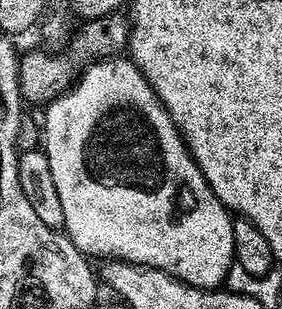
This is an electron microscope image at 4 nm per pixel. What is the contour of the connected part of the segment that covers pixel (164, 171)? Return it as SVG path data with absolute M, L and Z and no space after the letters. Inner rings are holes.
M116 55L110 59L97 59L88 63L86 67L88 68L84 70L83 77L80 75L66 91L60 93L46 105L47 117L41 120L41 148L49 158L49 170L53 170L53 182L57 185L57 195L61 198L61 210L65 210L63 228L67 237L88 258L103 256L102 258L127 260L131 264L144 264L150 268L167 272L170 276L175 276L181 282L194 288L218 289L226 281L232 265L236 263L232 213L227 211L227 207L217 198L217 194L213 194L205 174L199 169L195 159L191 157L191 151L187 149L187 143L183 141L179 128L134 60Z

